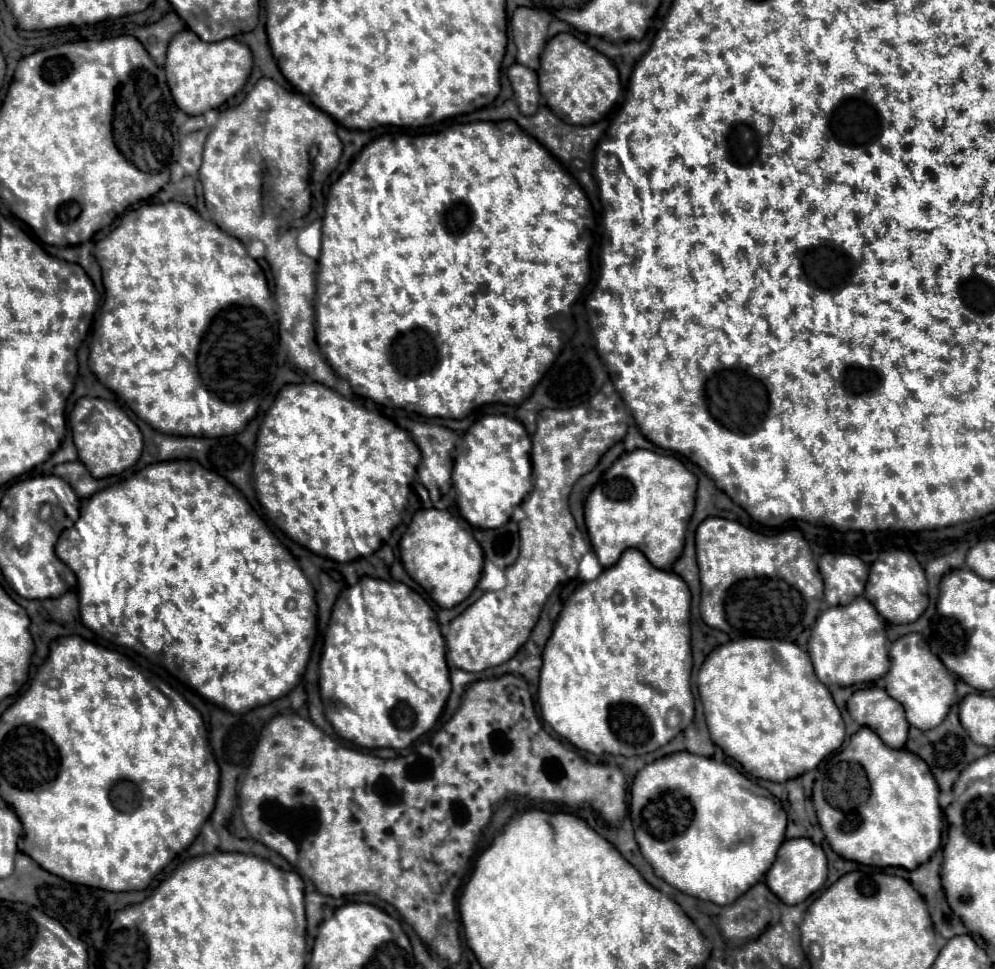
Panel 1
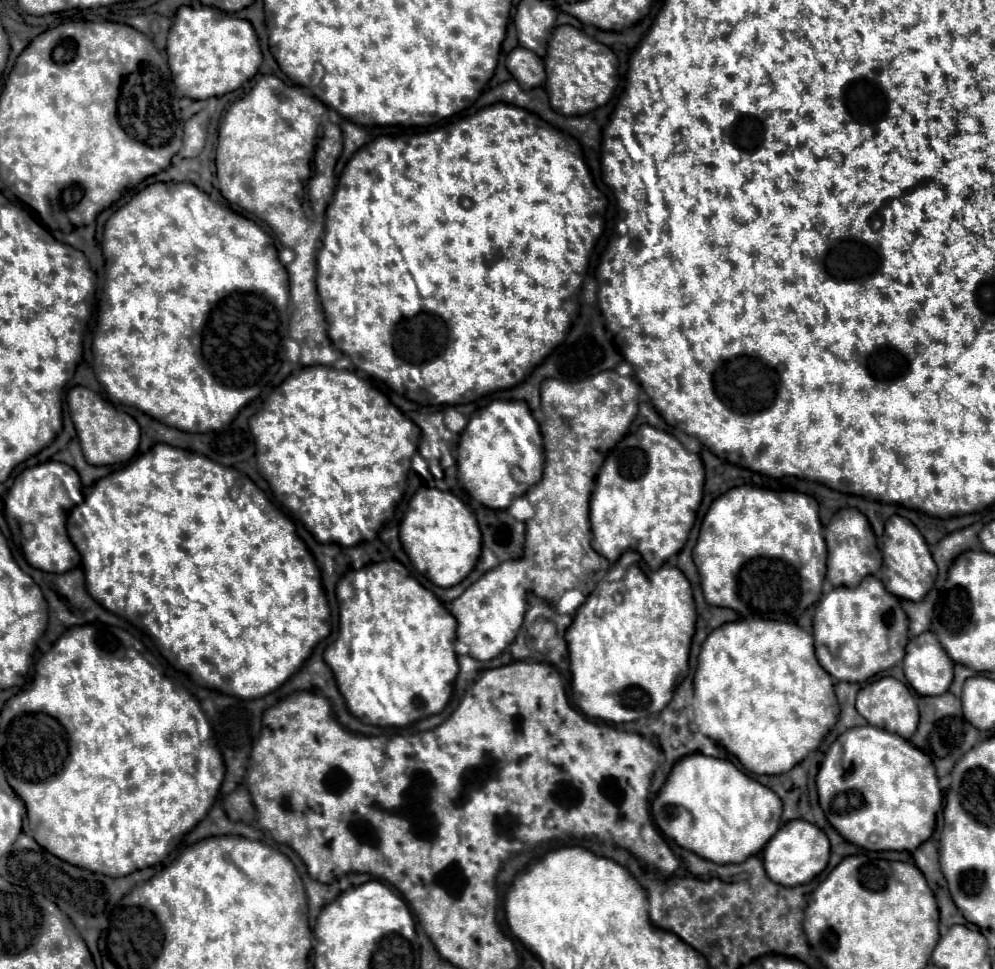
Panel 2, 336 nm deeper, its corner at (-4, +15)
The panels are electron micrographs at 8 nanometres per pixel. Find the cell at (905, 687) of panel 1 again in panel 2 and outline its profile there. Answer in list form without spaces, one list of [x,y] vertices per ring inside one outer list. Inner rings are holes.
[[[923,632],[909,640],[903,672],[917,694],[939,696],[945,694],[953,682],[953,660],[933,632]]]

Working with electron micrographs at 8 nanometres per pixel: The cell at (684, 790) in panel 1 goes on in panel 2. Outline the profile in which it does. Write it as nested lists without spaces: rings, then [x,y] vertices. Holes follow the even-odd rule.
[[[689,754],[679,760],[671,770],[665,786],[651,804],[653,820],[665,836],[675,840],[679,846],[699,854],[701,858],[717,864],[737,864],[753,854],[759,854],[777,832],[781,824],[781,812],[781,800],[771,788],[749,778],[729,760],[719,760],[703,754]]]

